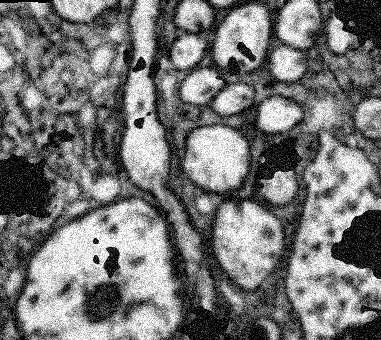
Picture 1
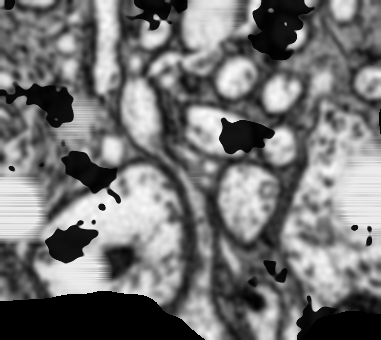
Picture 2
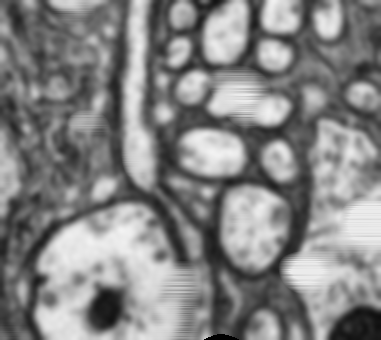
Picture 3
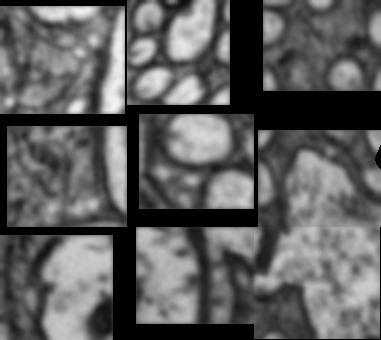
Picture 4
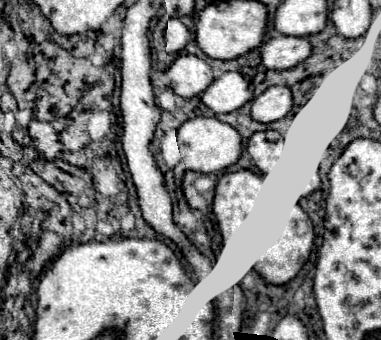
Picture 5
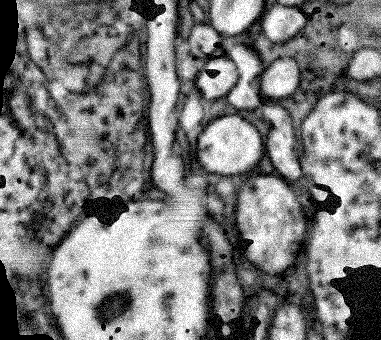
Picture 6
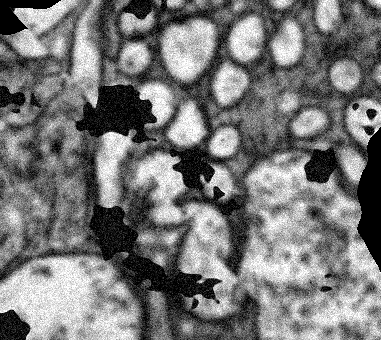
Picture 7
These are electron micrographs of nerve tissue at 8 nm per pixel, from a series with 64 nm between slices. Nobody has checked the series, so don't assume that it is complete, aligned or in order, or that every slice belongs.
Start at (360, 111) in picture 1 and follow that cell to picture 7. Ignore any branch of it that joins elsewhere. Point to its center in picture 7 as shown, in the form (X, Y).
(308, 123)

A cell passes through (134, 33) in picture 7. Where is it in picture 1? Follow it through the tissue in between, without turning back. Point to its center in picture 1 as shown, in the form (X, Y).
(195, 15)

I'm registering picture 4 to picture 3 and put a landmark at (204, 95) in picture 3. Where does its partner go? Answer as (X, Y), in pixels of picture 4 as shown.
(166, 90)

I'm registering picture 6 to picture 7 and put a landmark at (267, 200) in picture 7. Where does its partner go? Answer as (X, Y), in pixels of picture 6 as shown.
(318, 152)

